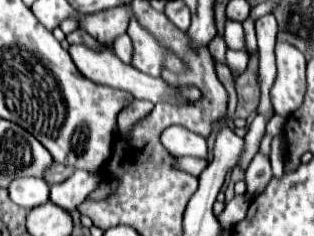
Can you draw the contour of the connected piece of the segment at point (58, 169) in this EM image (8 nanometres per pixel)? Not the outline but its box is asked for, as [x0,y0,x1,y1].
[45,163,73,185]

